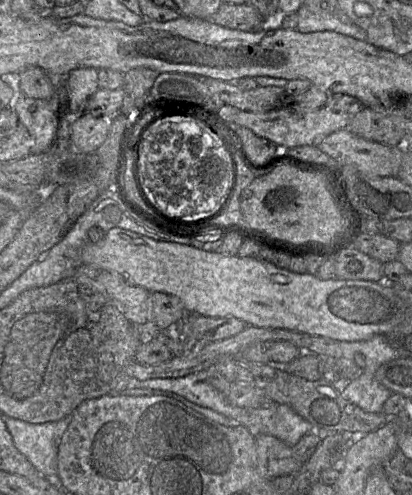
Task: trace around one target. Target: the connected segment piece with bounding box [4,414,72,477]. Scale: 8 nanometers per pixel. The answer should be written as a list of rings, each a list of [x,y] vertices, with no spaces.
[[[72,414],[58,421],[33,424],[4,416],[5,425],[17,450],[44,477],[57,476],[57,453]]]

